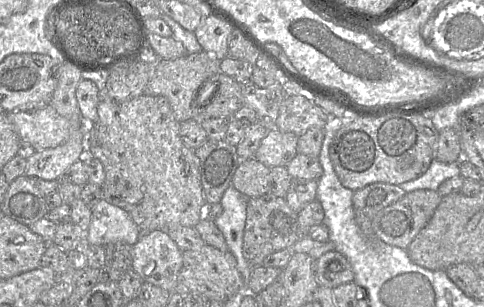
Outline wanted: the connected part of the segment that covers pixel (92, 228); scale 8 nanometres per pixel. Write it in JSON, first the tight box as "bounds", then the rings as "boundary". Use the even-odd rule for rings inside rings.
{"bounds":[85,198,142,246],"boundary":[[[102,198],[92,209],[92,219],[85,232],[85,245],[105,246],[123,242],[133,246],[142,232],[123,209]]]}

